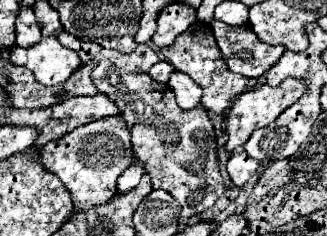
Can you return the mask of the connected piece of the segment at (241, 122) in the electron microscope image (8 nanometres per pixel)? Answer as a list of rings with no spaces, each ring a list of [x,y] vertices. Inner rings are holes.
[[[284,79],[284,83],[270,87],[270,85],[256,85],[252,87],[252,91],[244,91],[244,95],[240,95],[228,115],[226,115],[226,133],[228,133],[228,141],[226,141],[226,149],[234,151],[238,145],[244,145],[246,139],[260,127],[266,127],[268,123],[272,123],[284,109],[288,109],[292,103],[296,103],[300,99],[300,95],[304,95],[306,87],[304,87],[304,79]]]

